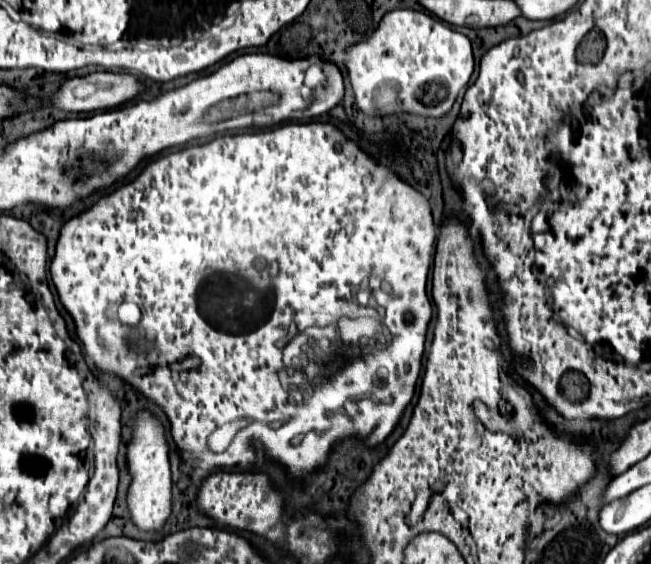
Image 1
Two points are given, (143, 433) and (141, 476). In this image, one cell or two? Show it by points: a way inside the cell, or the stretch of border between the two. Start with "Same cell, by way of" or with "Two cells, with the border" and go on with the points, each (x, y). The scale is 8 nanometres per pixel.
Same cell, by way of (138, 455)

